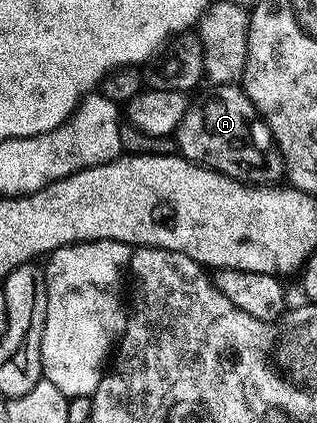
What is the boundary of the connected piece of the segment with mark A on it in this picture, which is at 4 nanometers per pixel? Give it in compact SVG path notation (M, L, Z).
M219 85L214 90L200 103L192 102L185 117L181 117L179 127L173 133L178 154L191 163L208 167L211 171L220 171L240 183L263 185L274 180L271 179L275 175L274 169L263 163L258 145L251 140L251 122L257 119L257 112L242 86Z

